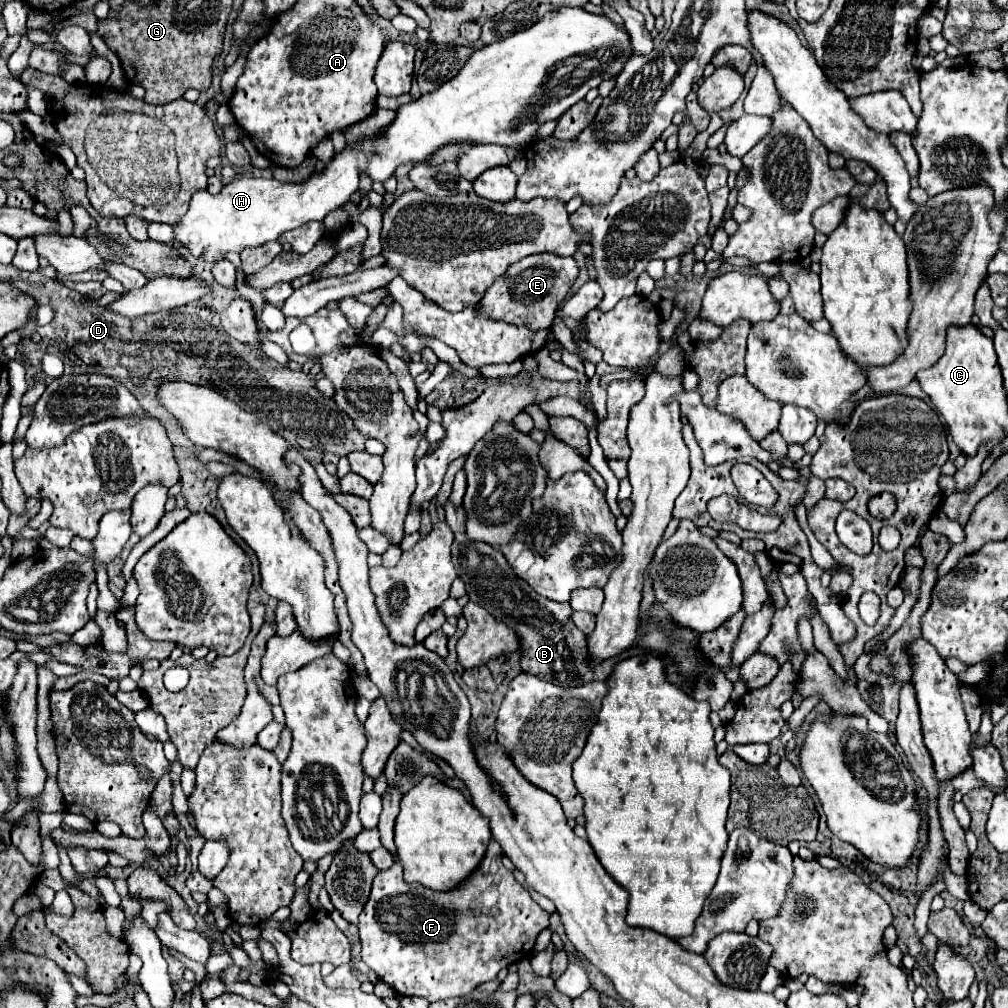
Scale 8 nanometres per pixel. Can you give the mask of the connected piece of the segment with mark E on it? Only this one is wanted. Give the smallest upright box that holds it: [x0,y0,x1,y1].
[477,253,579,331]

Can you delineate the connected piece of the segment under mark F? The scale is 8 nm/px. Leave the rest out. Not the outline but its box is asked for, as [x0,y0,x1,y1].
[357,841,549,1003]

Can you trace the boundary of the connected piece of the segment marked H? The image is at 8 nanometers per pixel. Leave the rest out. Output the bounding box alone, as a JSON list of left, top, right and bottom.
[175,7,633,263]

